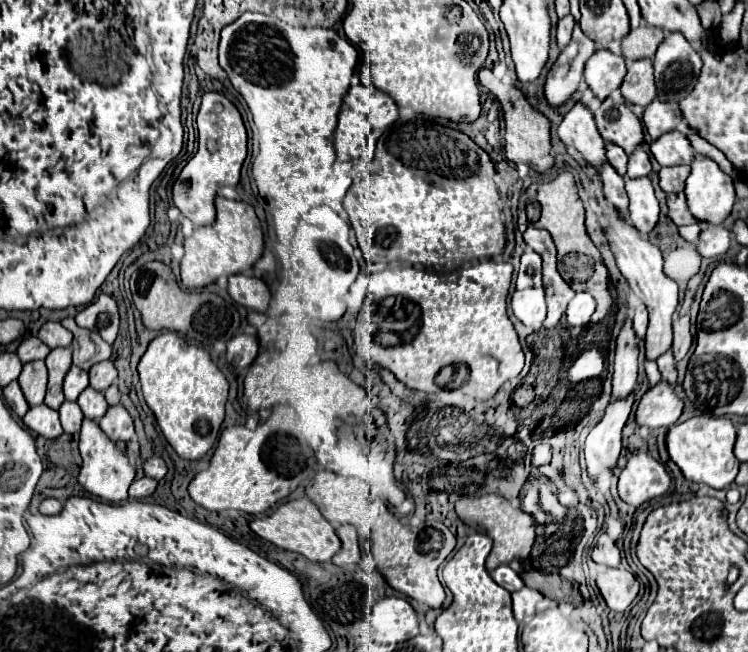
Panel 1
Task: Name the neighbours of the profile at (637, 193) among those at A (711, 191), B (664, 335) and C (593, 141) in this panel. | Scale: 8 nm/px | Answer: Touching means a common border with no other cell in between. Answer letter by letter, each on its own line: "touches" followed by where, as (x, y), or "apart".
A: apart
B: touches (635, 228)
C: apart

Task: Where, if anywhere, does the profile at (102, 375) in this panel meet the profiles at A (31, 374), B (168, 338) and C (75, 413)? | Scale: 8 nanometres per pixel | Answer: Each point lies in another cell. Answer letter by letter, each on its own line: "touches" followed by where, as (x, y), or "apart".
A: apart
B: apart
C: apart

